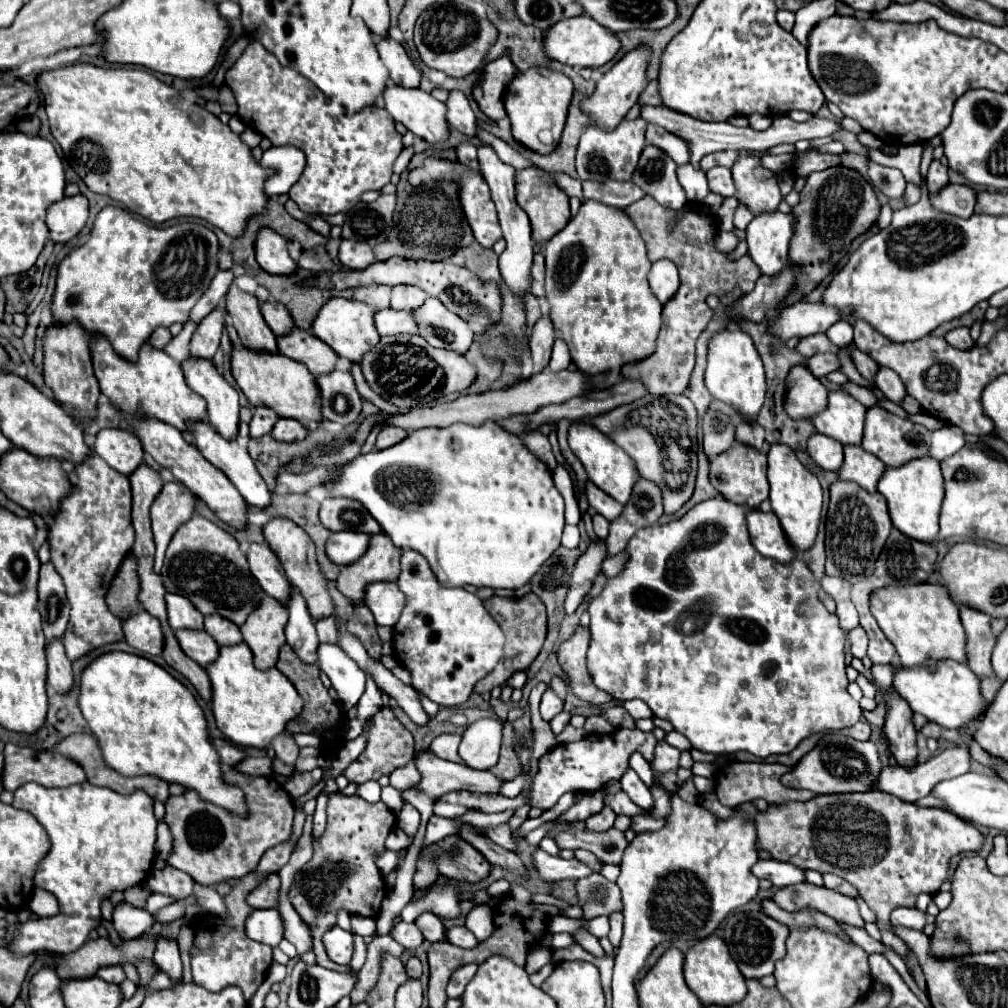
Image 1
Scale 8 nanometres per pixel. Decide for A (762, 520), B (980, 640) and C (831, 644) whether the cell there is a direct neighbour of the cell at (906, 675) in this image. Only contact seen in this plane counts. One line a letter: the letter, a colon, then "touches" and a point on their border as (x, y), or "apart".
A: apart
B: touches (974, 672)
C: apart

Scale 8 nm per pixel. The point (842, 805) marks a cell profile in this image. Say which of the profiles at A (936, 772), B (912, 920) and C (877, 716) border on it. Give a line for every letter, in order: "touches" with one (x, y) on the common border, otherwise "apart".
A: touches (893, 795)
B: touches (898, 907)
C: apart

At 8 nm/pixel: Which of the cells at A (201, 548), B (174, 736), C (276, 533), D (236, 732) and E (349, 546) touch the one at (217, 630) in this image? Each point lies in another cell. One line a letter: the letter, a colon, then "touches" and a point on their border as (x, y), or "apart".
A: touches (224, 617)
B: apart
C: apart
D: touches (231, 645)
E: apart

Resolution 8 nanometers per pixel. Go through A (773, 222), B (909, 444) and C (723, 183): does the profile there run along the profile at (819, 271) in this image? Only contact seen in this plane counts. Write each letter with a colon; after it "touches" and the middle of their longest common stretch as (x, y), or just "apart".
A: touches (793, 235)
B: apart
C: apart

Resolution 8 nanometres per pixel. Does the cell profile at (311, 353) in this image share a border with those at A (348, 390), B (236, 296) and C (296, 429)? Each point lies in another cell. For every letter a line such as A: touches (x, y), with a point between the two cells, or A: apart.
A: touches (325, 374)
B: touches (277, 345)
C: apart

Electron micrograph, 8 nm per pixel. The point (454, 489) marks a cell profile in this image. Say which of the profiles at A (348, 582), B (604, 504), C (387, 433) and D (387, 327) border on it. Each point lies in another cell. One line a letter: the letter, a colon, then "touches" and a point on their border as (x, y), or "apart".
A: touches (389, 537)
B: apart
C: touches (392, 445)
D: apart

